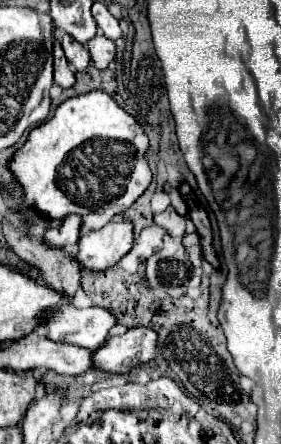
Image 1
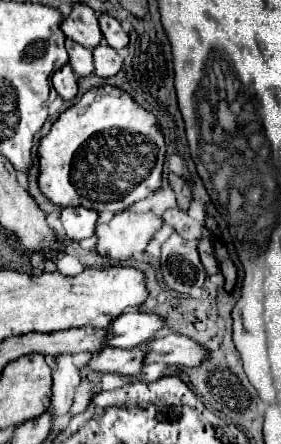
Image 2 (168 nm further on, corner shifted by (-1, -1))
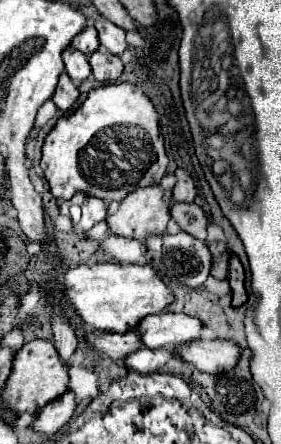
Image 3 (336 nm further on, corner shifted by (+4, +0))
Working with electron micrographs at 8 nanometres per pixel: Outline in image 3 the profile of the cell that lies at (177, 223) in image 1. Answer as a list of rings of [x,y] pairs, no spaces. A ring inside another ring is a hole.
[[[174,203],[170,207],[170,215],[182,231],[200,241],[206,239],[206,217],[196,203]]]

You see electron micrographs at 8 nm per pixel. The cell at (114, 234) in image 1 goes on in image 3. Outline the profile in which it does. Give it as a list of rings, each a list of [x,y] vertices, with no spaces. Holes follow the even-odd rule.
[[[158,185],[132,191],[120,203],[118,211],[106,217],[110,233],[136,241],[146,241],[150,235],[162,235],[172,219],[162,195],[164,191]]]

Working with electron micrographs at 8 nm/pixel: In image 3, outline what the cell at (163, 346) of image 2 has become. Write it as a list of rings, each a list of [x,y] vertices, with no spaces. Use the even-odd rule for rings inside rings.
[[[194,339],[186,345],[176,347],[174,353],[178,353],[182,361],[194,365],[198,371],[224,373],[224,371],[230,371],[238,363],[240,347],[232,341]]]

